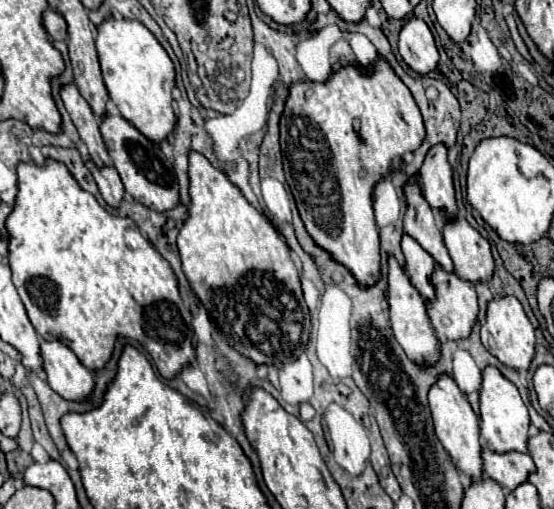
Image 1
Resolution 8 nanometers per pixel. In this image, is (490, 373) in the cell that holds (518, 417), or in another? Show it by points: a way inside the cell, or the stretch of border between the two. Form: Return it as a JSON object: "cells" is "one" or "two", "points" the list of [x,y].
{"cells":"one","points":[[500,395]]}

